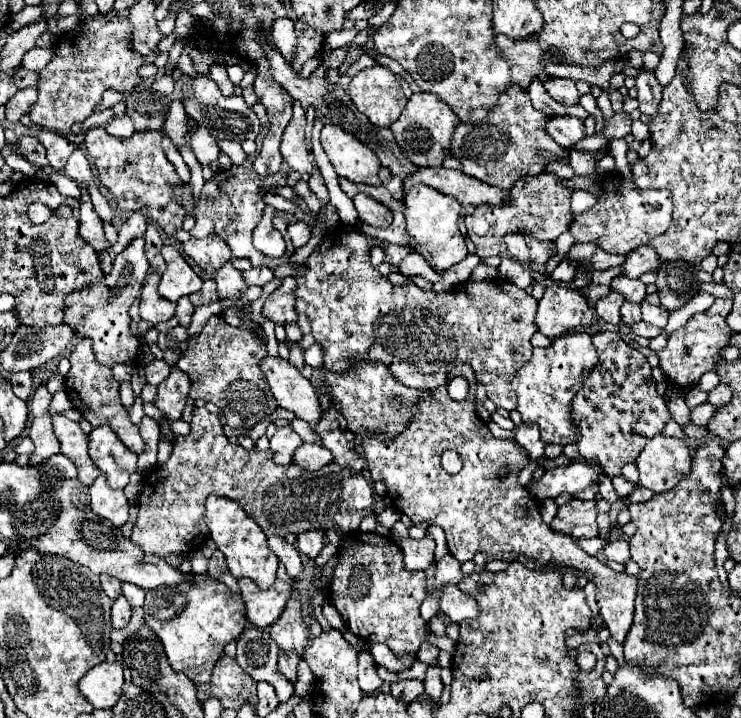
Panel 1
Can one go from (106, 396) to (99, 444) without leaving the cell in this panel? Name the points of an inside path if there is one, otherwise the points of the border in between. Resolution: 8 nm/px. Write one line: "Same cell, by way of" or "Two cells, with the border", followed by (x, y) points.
Two cells, with the border (93, 428), (107, 424), (109, 428), (115, 431), (120, 441), (130, 451), (138, 455)

